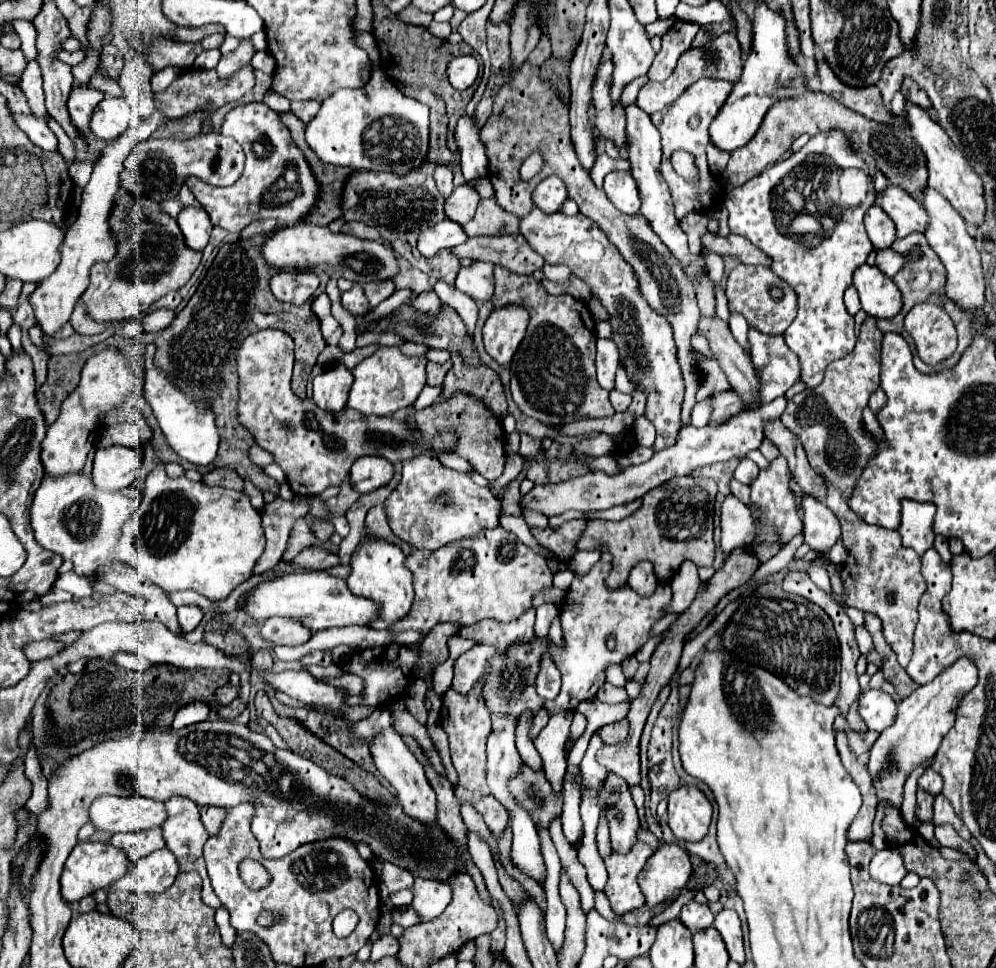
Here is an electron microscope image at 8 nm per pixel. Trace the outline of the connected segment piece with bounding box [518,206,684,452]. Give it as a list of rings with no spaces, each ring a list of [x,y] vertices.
[[[534,206],[528,216],[520,218],[518,230],[530,242],[530,246],[544,256],[546,262],[568,266],[572,274],[588,282],[592,294],[602,300],[602,306],[610,314],[610,324],[614,330],[612,340],[620,348],[620,360],[624,362],[628,376],[638,376],[644,390],[648,390],[644,416],[656,426],[654,450],[658,452],[672,446],[682,428],[680,408],[684,400],[684,380],[680,378],[680,366],[676,366],[672,328],[668,322],[664,322],[664,318],[652,312],[648,302],[644,302],[634,270],[628,266],[628,262],[624,262],[624,258],[620,258],[620,252],[596,226],[596,222],[584,218],[584,214],[544,214]]]

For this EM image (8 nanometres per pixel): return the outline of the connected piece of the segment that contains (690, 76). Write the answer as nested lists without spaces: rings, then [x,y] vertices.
[[[726,32],[722,36],[718,36],[716,40],[712,40],[708,46],[702,48],[690,48],[678,62],[676,70],[664,80],[664,82],[646,82],[640,88],[638,94],[638,108],[642,108],[646,114],[654,114],[660,108],[668,106],[672,100],[676,100],[690,84],[694,84],[700,78],[716,78],[716,80],[726,80],[726,82],[736,82],[736,78],[740,78],[740,66],[742,66],[742,50],[740,44],[736,40],[736,34]]]

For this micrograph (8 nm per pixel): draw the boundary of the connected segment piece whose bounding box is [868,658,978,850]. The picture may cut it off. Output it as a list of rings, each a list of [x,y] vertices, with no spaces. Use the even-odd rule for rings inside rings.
[[[958,658],[952,666],[948,666],[942,674],[938,674],[932,682],[916,688],[910,696],[906,696],[898,706],[898,718],[896,722],[886,728],[880,738],[870,748],[868,758],[868,772],[872,774],[876,792],[878,792],[878,806],[876,806],[876,818],[872,826],[872,846],[874,850],[884,850],[888,846],[886,834],[882,830],[882,820],[888,806],[900,808],[902,806],[902,788],[910,772],[926,758],[932,758],[942,742],[942,738],[948,734],[948,730],[954,726],[956,720],[956,708],[964,694],[968,694],[978,682],[978,668],[974,666],[972,658]]]

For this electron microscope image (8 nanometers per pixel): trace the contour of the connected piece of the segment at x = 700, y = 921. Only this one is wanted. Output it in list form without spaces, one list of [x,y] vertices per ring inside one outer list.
[[[688,900],[684,906],[682,906],[682,912],[680,912],[680,920],[692,930],[702,930],[702,928],[710,928],[712,922],[714,922],[714,914],[710,912],[708,904],[698,904],[696,900]]]

